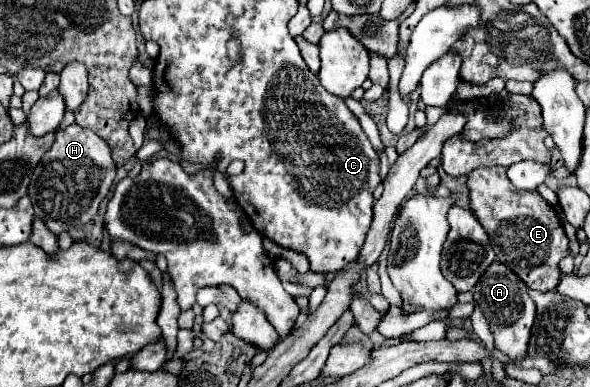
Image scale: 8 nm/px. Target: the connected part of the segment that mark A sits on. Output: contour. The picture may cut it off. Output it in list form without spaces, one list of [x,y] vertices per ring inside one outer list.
[[[492,261],[490,267],[484,271],[476,287],[472,289],[474,301],[480,305],[490,331],[494,335],[494,345],[508,357],[524,357],[528,349],[528,339],[530,339],[530,329],[534,323],[536,315],[536,305],[528,295],[528,285],[506,265]]]

